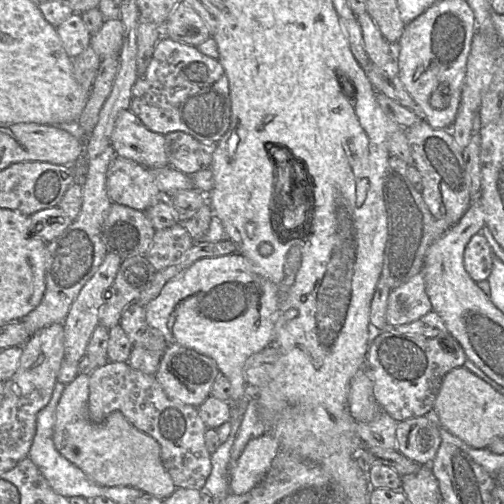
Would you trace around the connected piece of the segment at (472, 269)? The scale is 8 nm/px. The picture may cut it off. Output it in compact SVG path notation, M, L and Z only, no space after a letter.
M482 233L469 240L463 255L464 269L474 282L487 280L493 268L492 249Z

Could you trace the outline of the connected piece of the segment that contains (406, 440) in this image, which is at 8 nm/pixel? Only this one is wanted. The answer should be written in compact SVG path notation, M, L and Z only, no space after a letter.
M425 416L397 424L397 451L419 465L430 466L442 442L438 428Z

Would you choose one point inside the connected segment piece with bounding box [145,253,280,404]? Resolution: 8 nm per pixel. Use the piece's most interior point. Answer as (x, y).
(220, 307)

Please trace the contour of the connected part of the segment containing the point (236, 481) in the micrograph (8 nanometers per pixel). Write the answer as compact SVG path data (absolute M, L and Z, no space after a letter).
M269 432L251 439L229 470L230 493L241 495L255 487L269 470L279 449L278 442Z

